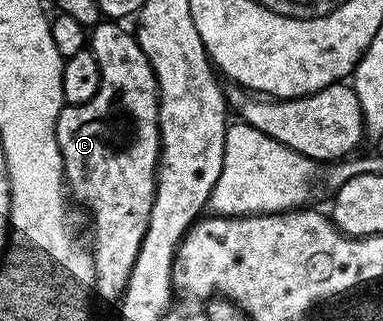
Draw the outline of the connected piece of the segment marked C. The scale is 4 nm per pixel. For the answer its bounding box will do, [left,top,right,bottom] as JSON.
[56,20,160,303]

